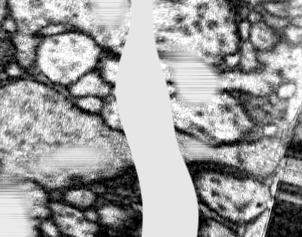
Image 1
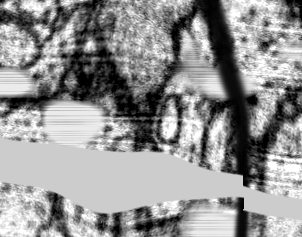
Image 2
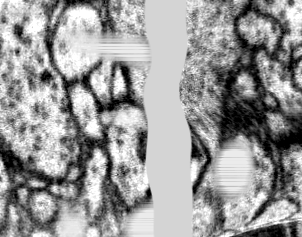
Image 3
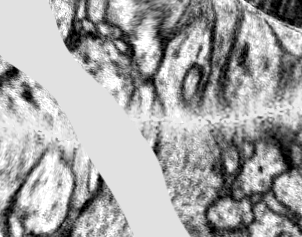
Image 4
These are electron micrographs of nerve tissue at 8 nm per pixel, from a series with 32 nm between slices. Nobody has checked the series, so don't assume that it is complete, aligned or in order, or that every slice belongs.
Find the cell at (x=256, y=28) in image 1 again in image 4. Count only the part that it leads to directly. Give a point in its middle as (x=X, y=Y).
(x=95, y=10)

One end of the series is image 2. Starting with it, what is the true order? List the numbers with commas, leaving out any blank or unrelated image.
2, 4, 3, 1

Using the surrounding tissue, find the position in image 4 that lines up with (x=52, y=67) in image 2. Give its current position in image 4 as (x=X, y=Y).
(x=260, y=166)

